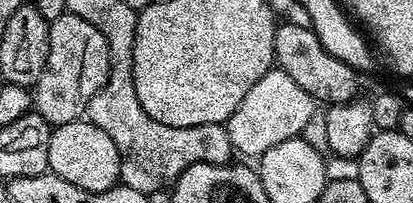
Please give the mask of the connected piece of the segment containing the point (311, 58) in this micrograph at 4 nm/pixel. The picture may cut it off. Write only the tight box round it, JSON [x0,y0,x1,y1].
[274,22,358,105]

